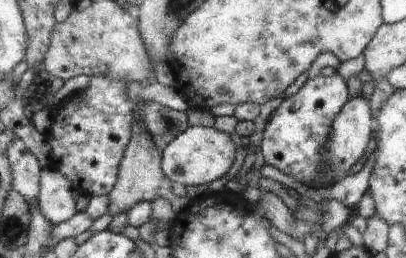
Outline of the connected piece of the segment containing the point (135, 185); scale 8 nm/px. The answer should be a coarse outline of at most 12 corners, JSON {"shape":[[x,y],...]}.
{"shape":[[138,109],[134,135],[110,193],[108,219],[163,197],[174,213],[193,201],[180,198],[162,168]]}

